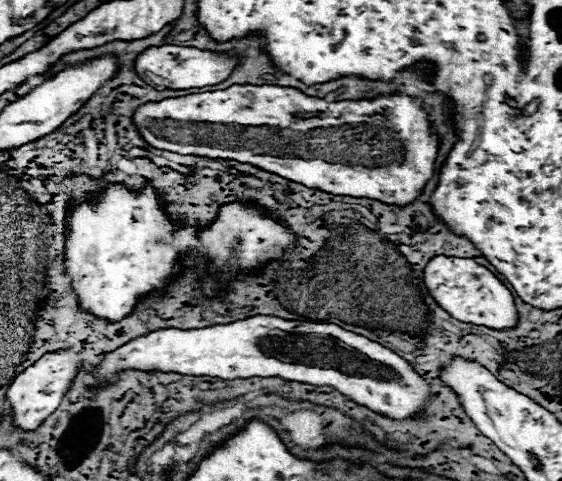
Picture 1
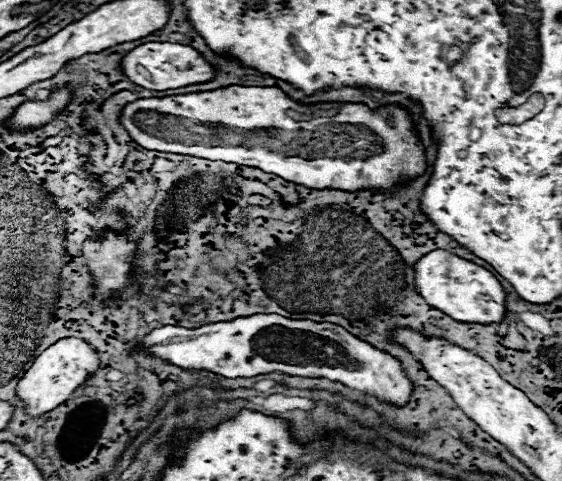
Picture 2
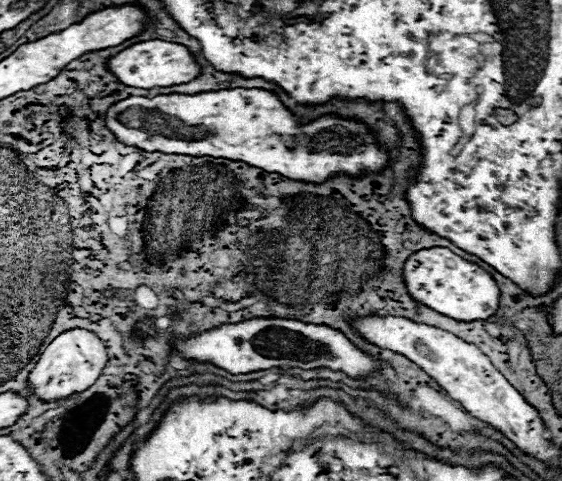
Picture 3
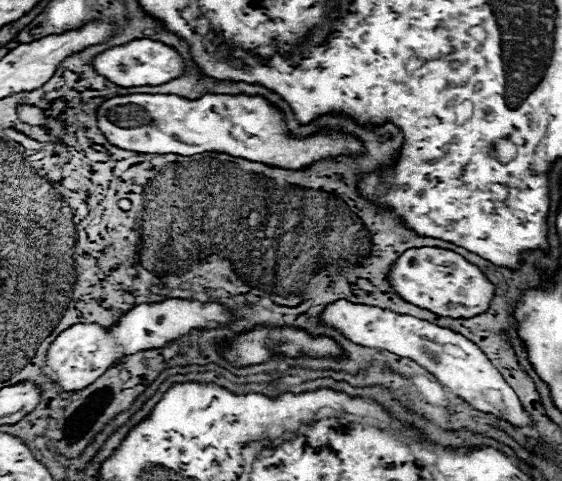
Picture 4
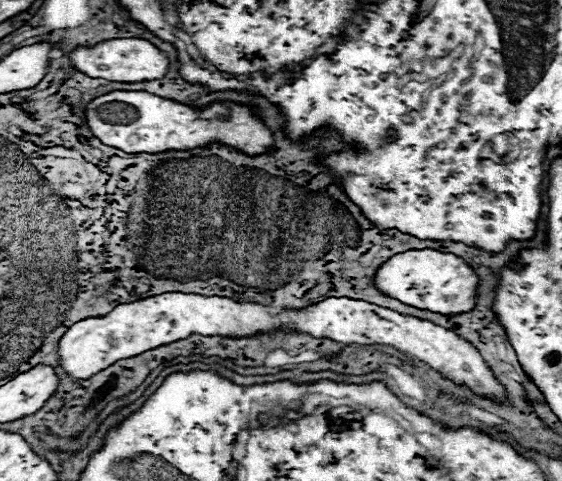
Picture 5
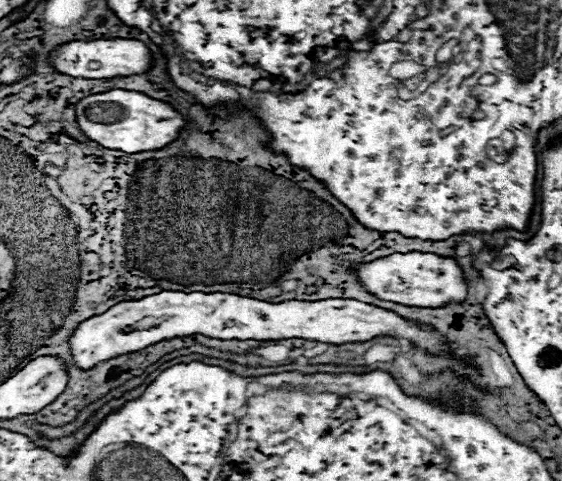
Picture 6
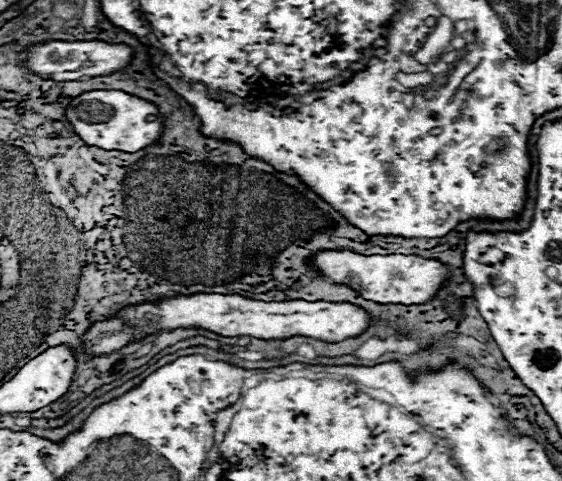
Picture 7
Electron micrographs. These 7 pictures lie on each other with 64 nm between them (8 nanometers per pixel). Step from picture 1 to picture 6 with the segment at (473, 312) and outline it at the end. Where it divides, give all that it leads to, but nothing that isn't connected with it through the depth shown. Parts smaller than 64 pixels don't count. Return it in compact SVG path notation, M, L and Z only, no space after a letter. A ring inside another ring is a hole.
M398 252L386 258L378 258L370 264L360 264L358 276L362 280L362 286L368 292L376 294L380 300L388 300L404 306L442 308L452 302L456 304L464 302L468 294L468 282L458 262L432 252L406 252L406 254Z

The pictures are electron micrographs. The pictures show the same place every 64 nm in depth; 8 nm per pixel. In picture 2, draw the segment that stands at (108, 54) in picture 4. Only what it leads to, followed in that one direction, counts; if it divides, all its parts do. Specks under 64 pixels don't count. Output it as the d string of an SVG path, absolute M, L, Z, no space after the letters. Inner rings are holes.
M148 42L124 56L122 62L124 74L136 82L142 88L148 90L170 90L170 88L182 88L192 84L202 84L216 78L216 68L204 60L204 56L186 44L172 44L172 42Z

